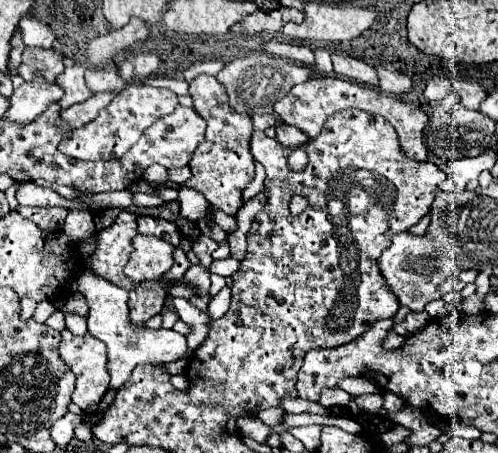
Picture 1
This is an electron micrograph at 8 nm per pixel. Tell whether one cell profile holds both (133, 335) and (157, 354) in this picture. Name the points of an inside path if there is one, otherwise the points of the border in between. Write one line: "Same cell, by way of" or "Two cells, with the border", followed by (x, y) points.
Same cell, by way of (142, 339)

